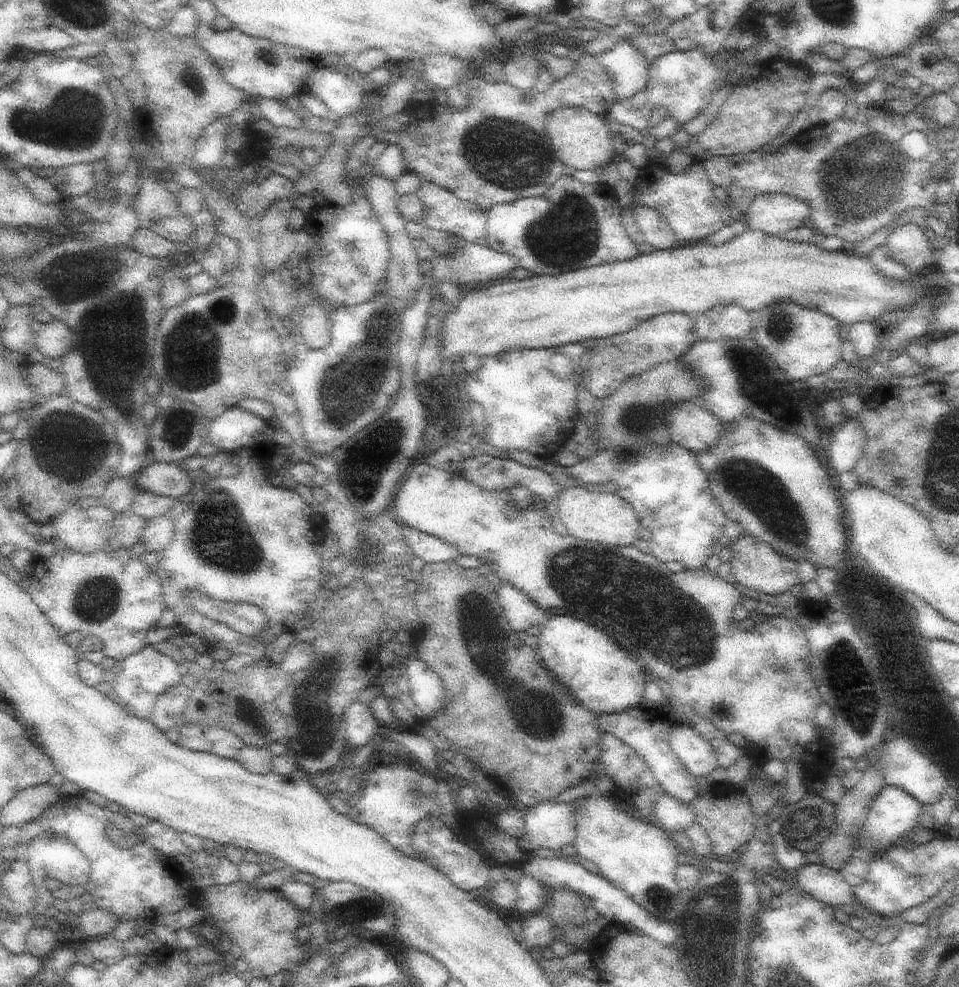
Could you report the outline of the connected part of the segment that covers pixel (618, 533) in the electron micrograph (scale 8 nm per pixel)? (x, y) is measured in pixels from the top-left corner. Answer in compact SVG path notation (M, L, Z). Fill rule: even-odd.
M587 486L572 487L564 489L559 494L556 502L558 510L555 516L564 524L568 530L568 534L573 537L601 545L610 545L611 547L634 545L634 542L639 539L638 532L640 532L641 522L639 521L638 515L633 507L621 496L618 496L616 492L600 492L594 487Z

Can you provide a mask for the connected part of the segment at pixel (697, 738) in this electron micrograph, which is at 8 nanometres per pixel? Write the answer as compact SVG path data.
M676 722L669 730L669 743L675 755L692 776L708 776L719 766L710 741L696 732L687 722Z

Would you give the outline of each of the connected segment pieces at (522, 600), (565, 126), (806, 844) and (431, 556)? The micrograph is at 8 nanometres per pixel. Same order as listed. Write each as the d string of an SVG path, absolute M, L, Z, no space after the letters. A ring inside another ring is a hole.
M501 582L502 587L496 590L499 596L499 603L503 608L505 617L508 619L510 626L519 634L532 628L534 625L541 625L548 618L548 611L540 608L533 600L530 600L529 596L526 596L525 592L518 590L515 586L508 584L507 582Z
M582 106L557 108L557 111L547 116L545 129L555 154L566 166L572 166L576 170L599 171L612 159L616 159L608 122Z
M808 792L804 799L795 803L788 803L782 810L782 814L778 818L782 825L782 836L786 842L795 846L800 852L819 852L822 841L825 841L825 838L831 833L836 811L836 805L824 800L820 795Z
M398 520L403 541L410 547L414 557L420 557L427 563L452 561L456 556L464 555L458 549L446 544L440 538L426 534L417 528L404 525Z

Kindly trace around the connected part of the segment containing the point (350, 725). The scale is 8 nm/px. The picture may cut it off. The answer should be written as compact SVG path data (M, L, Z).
M356 700L343 714L342 731L352 746L362 748L379 735L381 722L370 704Z

